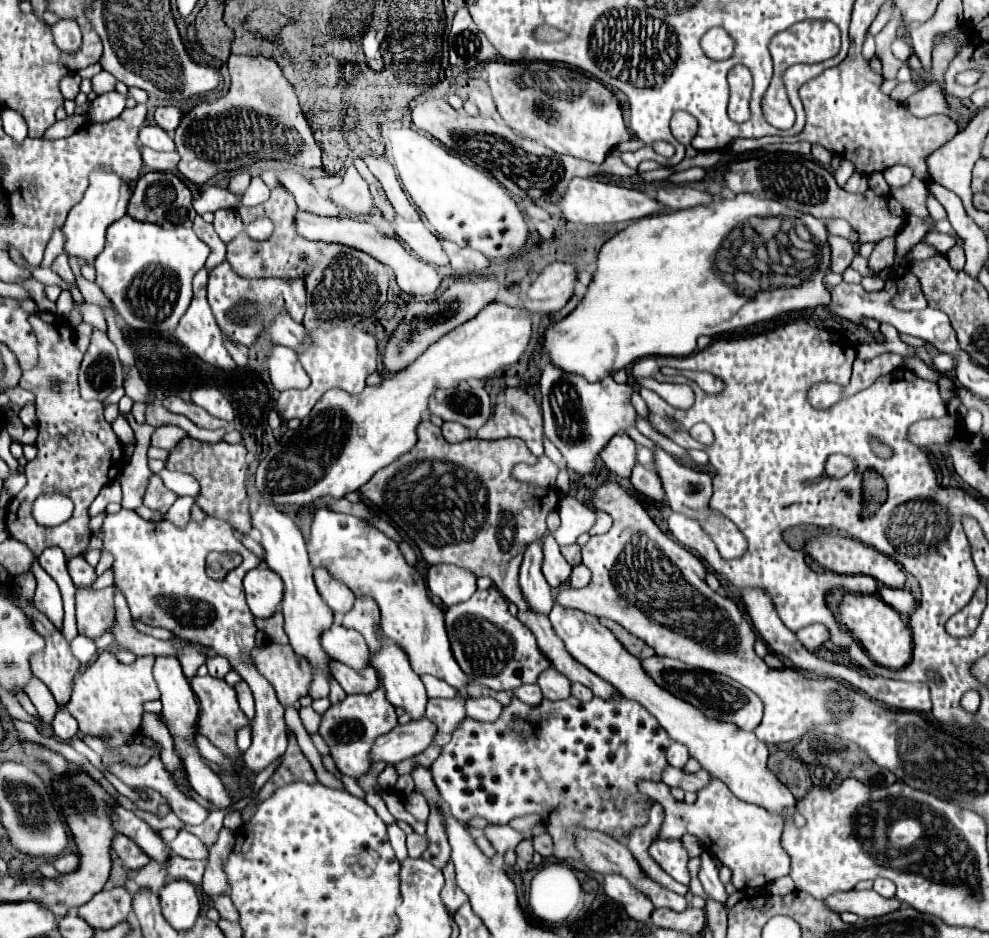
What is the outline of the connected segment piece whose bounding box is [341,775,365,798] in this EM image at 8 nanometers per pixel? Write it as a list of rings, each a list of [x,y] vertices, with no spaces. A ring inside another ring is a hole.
[[[341,775],[341,781],[344,785],[344,788],[354,796],[365,798],[365,792],[358,785],[357,780],[345,775]]]

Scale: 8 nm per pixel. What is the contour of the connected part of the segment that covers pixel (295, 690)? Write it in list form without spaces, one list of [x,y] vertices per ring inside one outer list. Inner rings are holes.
[[[267,643],[265,647],[255,647],[253,649],[253,663],[259,669],[259,673],[273,685],[277,699],[283,707],[291,707],[299,701],[299,697],[307,695],[307,687],[311,683],[311,667],[301,659],[297,661],[295,653],[291,651],[289,645],[277,645],[277,643]]]

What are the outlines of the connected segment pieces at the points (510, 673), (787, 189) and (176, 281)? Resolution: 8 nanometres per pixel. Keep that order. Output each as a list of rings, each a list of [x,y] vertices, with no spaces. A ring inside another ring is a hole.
[[[495,587],[477,589],[469,601],[451,605],[447,609],[445,619],[447,619],[447,633],[451,639],[453,655],[469,681],[477,681],[495,691],[513,691],[523,683],[537,683],[539,675],[551,667],[551,661],[539,651],[531,629],[509,613],[509,601],[503,599],[503,595]]]
[[[765,153],[761,157],[745,159],[731,163],[729,171],[723,175],[725,187],[731,193],[753,193],[763,199],[779,201],[791,209],[801,213],[809,213],[819,219],[827,217],[841,217],[851,223],[851,227],[859,233],[859,243],[877,243],[883,237],[897,235],[901,225],[905,223],[905,211],[899,201],[893,197],[877,197],[873,191],[861,193],[847,193],[835,183],[835,177],[813,161],[811,155],[797,155],[797,153]],[[889,201],[893,205],[889,207]]]
[[[129,215],[121,217],[107,229],[107,243],[101,255],[95,259],[97,269],[97,285],[103,293],[111,299],[117,313],[125,319],[125,323],[133,329],[147,329],[147,331],[173,331],[175,323],[187,311],[191,297],[193,297],[193,277],[199,269],[203,269],[209,255],[209,245],[205,245],[193,229],[163,229],[159,225],[141,223],[131,219]]]

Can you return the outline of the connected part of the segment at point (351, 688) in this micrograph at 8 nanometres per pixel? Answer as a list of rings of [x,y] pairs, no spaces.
[[[333,661],[331,663],[331,671],[333,671],[333,677],[345,689],[347,695],[373,693],[375,687],[379,687],[377,673],[375,673],[373,667],[367,667],[363,671],[355,671],[355,669],[339,663],[339,661]]]

